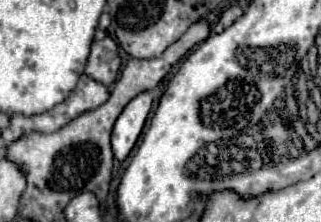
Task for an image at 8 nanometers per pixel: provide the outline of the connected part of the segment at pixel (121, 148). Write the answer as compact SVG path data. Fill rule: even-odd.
M140 93L136 95L122 111L118 117L114 131L112 131L112 151L118 161L124 161L132 147L136 145L142 127L146 123L146 117L152 109L152 95L150 93Z

